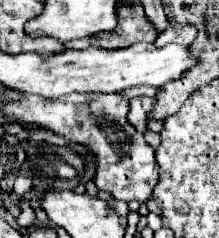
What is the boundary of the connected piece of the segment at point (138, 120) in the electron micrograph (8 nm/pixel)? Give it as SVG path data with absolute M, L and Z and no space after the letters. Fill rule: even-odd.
M138 96L130 100L130 112L128 112L128 122L138 130L145 133L147 129L148 112L154 108L154 98L148 96Z

